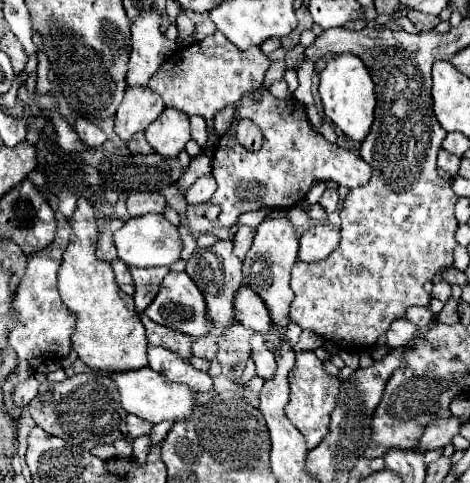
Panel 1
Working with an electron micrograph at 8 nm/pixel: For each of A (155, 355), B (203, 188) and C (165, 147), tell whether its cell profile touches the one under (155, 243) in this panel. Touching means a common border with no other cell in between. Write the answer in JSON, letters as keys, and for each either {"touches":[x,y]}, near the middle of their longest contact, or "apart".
{"A":"apart","B":"apart","C":"apart"}

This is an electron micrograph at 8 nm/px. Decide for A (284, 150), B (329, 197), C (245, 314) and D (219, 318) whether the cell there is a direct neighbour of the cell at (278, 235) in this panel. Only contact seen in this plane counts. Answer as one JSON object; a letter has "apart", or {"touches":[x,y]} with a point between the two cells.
{"A":{"touches":[277,208]},"B":"apart","C":{"touches":[263,303]},"D":{"touches":[241,272]}}

